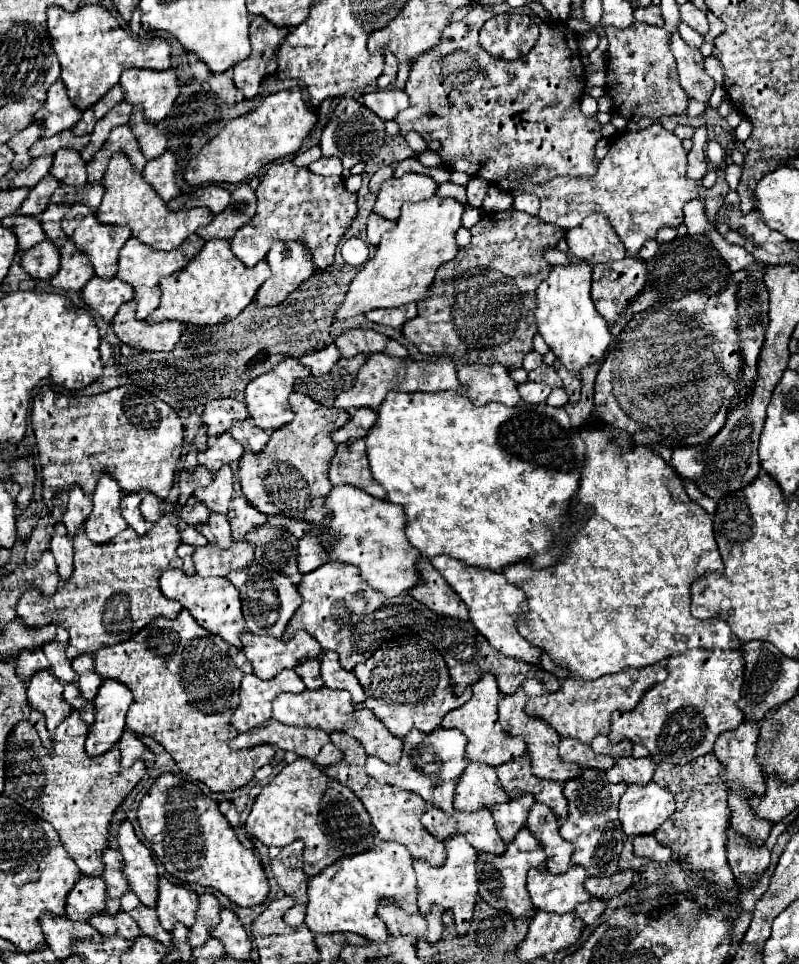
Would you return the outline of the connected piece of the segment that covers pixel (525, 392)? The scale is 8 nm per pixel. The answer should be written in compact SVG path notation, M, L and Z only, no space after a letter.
M528 380L524 384L518 384L518 392L520 392L522 400L528 402L528 404L542 404L550 396L552 388L546 386L546 384L536 384L536 382Z

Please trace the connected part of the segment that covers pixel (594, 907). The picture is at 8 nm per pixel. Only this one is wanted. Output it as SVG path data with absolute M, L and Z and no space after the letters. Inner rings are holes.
M592 898L590 902L576 906L576 914L578 914L578 918L582 918L582 922L586 926L592 926L604 914L604 910L606 910L606 902L598 900L598 898Z

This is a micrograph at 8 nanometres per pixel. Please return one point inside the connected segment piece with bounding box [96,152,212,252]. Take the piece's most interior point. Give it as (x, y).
(128, 201)

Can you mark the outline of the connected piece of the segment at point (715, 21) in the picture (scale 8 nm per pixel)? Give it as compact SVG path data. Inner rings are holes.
M708 12L708 22L710 22L710 32L704 36L704 40L706 40L706 42L712 42L718 34L724 32L726 26L724 26L724 22L722 22L720 18L716 18L712 12Z

